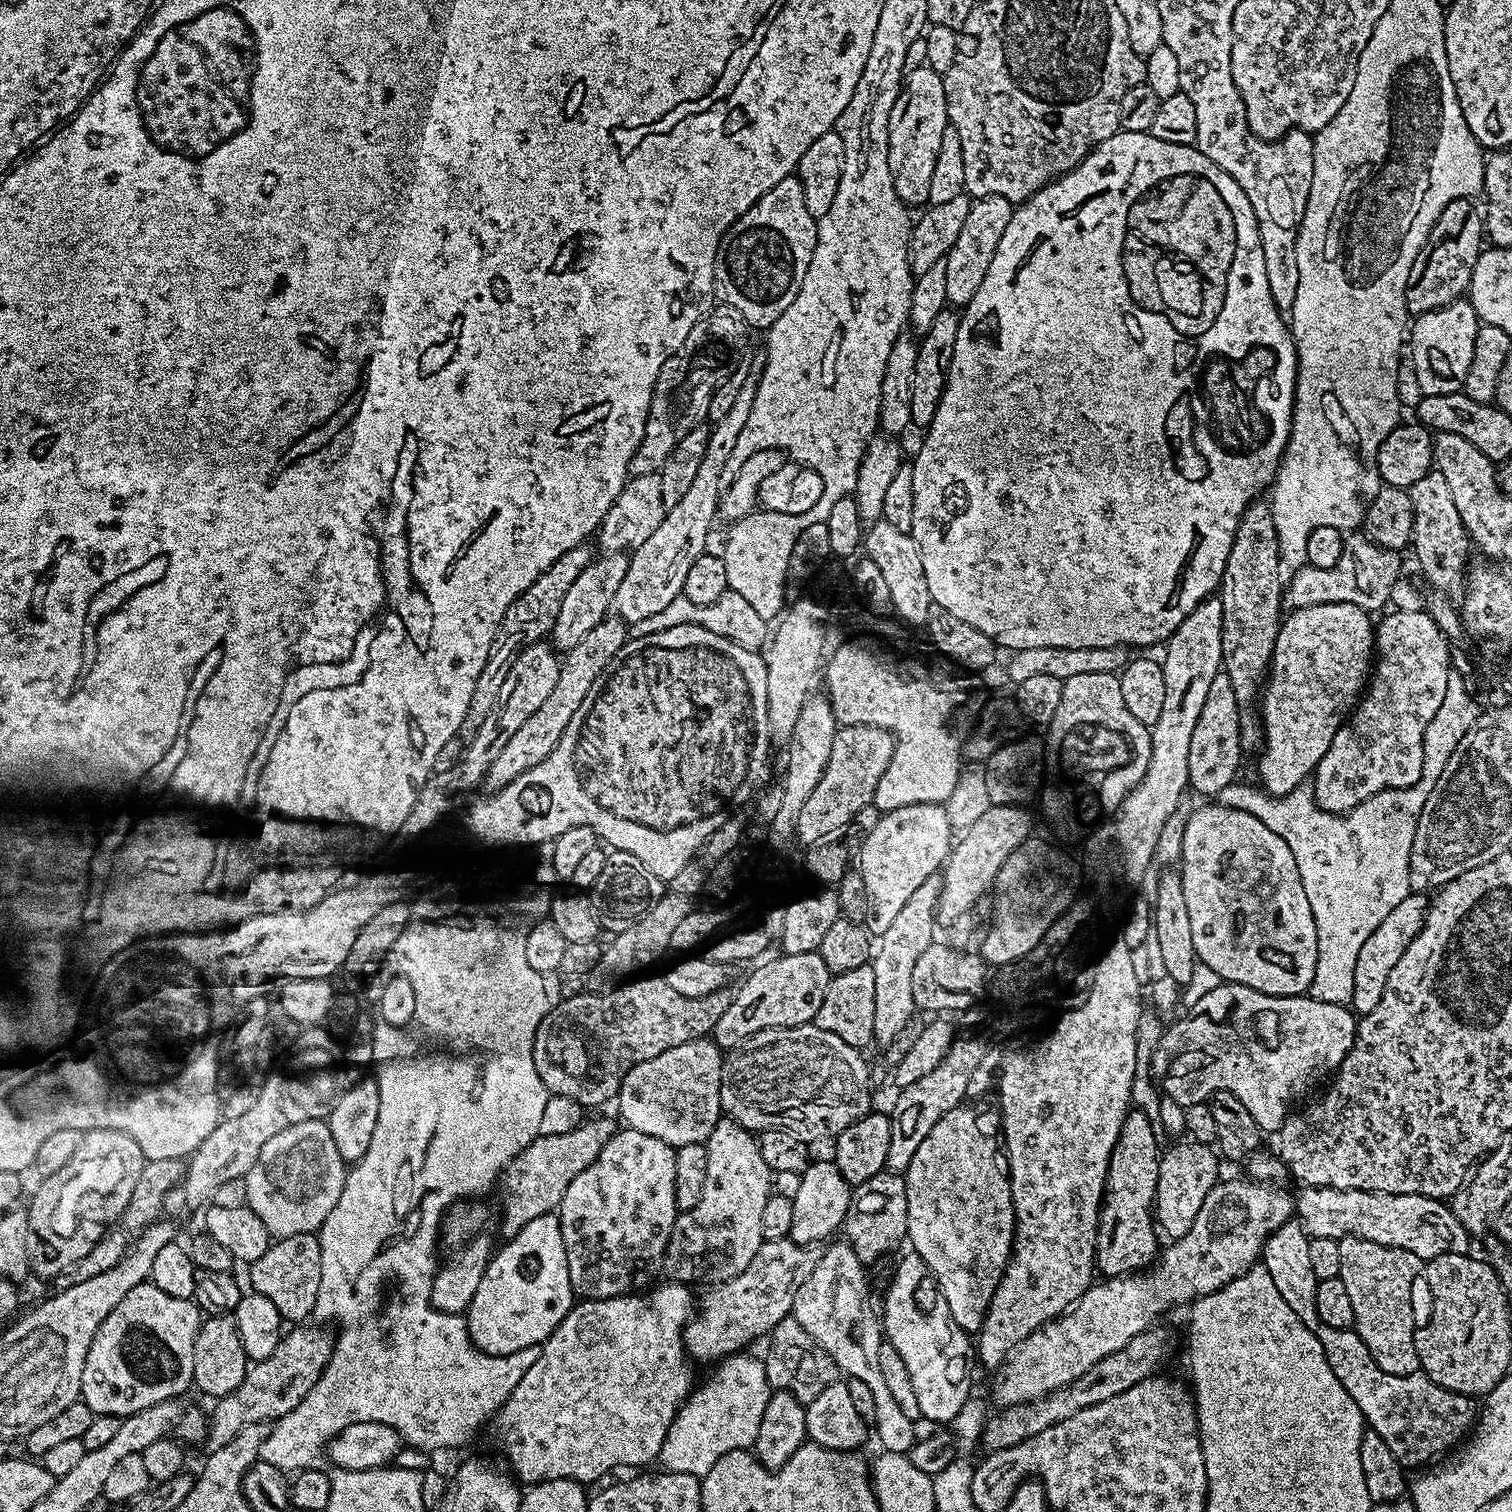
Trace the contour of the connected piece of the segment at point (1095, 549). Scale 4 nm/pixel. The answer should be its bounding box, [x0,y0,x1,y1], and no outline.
[911,130,1298,650]

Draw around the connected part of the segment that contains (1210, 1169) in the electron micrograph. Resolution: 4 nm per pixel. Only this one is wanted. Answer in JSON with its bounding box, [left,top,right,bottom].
[1154,1140,1219,1239]

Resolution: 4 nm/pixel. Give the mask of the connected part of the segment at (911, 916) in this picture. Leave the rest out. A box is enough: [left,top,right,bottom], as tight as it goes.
[870,875,944,1045]

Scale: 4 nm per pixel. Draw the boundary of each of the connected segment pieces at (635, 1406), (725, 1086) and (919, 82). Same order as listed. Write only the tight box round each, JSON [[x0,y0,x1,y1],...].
[[494,1282,694,1486],[720,1022,874,1142],[888,66,949,206]]

